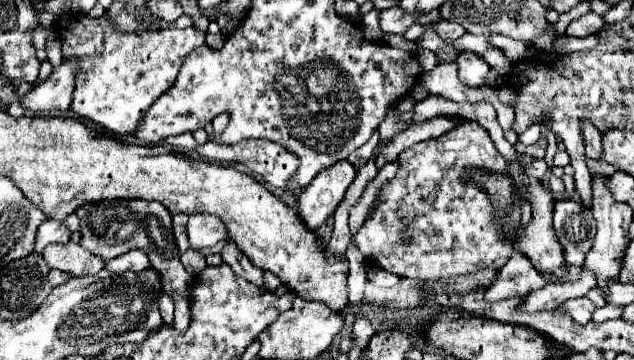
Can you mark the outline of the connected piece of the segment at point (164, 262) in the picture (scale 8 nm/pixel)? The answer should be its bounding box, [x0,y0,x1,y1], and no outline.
[76,200,190,296]

